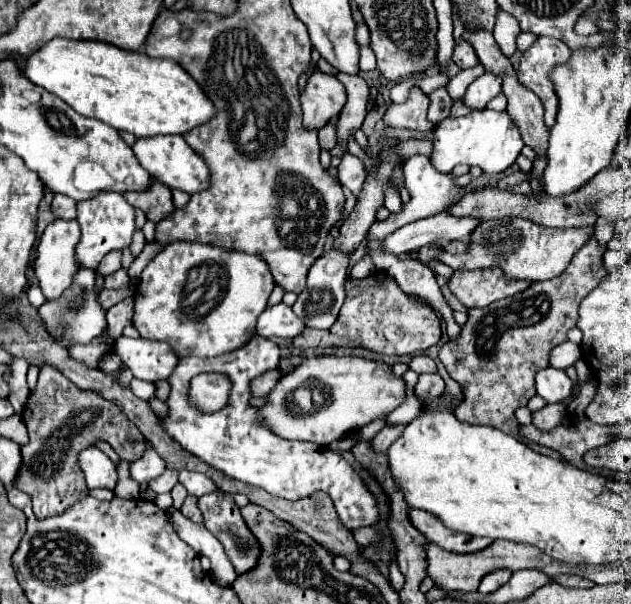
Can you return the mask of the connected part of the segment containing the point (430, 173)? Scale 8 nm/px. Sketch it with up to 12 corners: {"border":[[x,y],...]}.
{"border":[[423,155],[403,165],[411,201],[375,221],[369,237],[385,239],[405,223],[441,213],[463,189]]}

